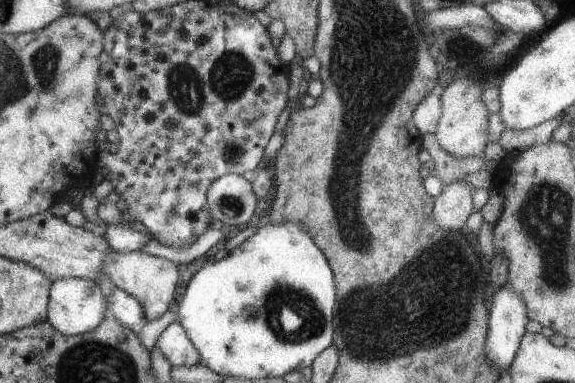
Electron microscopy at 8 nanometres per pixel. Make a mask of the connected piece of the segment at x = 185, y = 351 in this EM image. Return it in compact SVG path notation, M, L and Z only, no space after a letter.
M178 321L171 323L162 331L155 346L160 349L160 353L172 366L192 367L201 363L198 349L194 347L182 324Z

